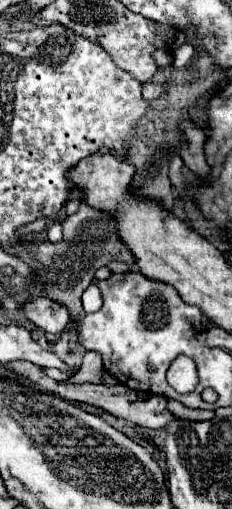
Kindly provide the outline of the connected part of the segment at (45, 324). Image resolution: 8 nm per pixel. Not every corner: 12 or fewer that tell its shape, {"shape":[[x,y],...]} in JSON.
{"shape":[[49,298],[25,304],[25,316],[45,332],[61,334],[69,310]]}

